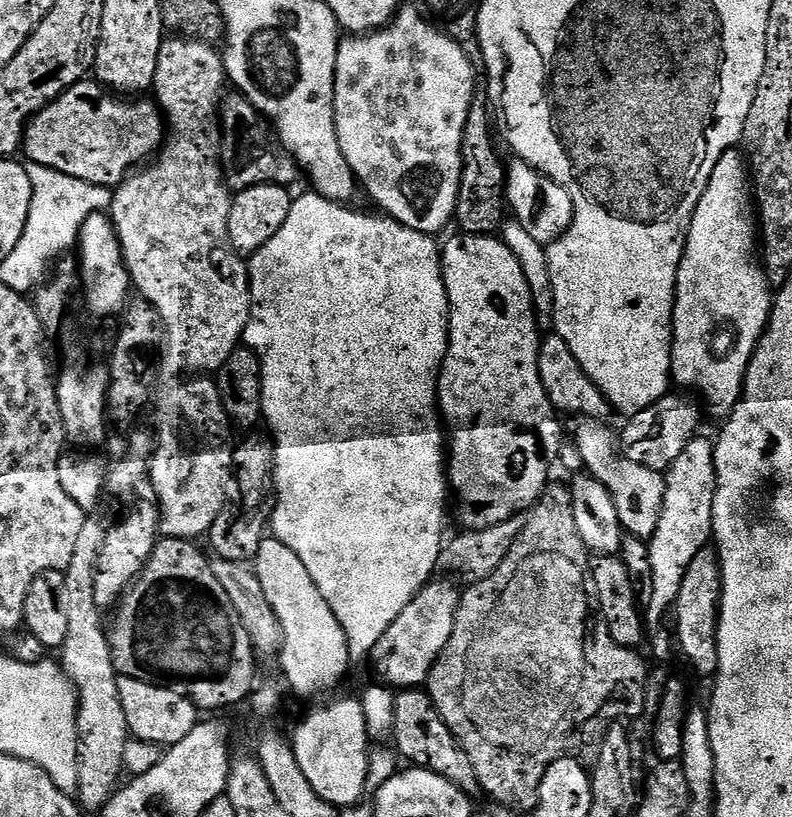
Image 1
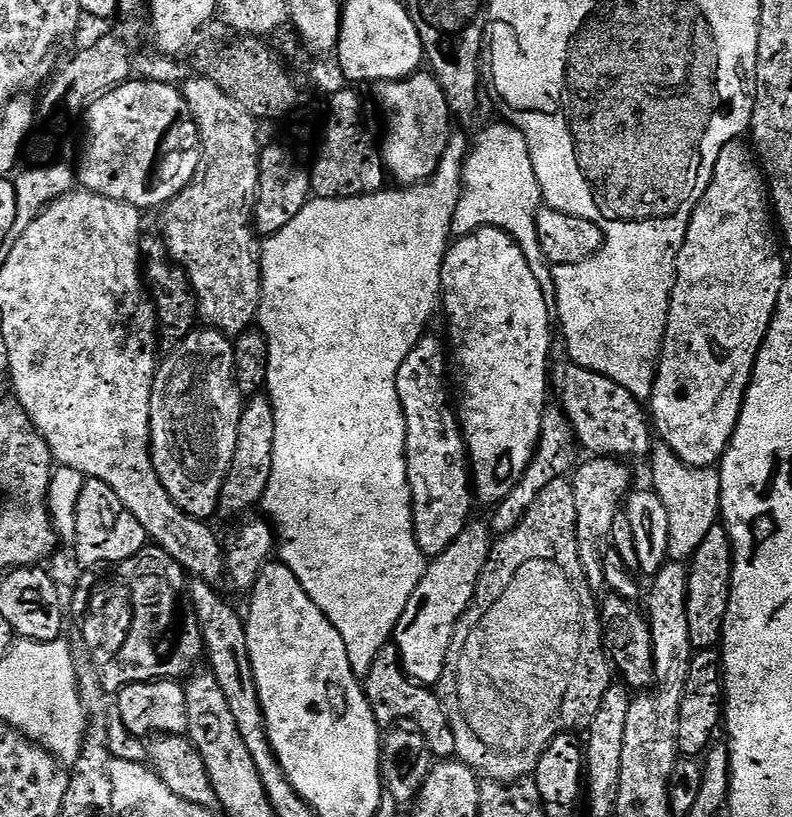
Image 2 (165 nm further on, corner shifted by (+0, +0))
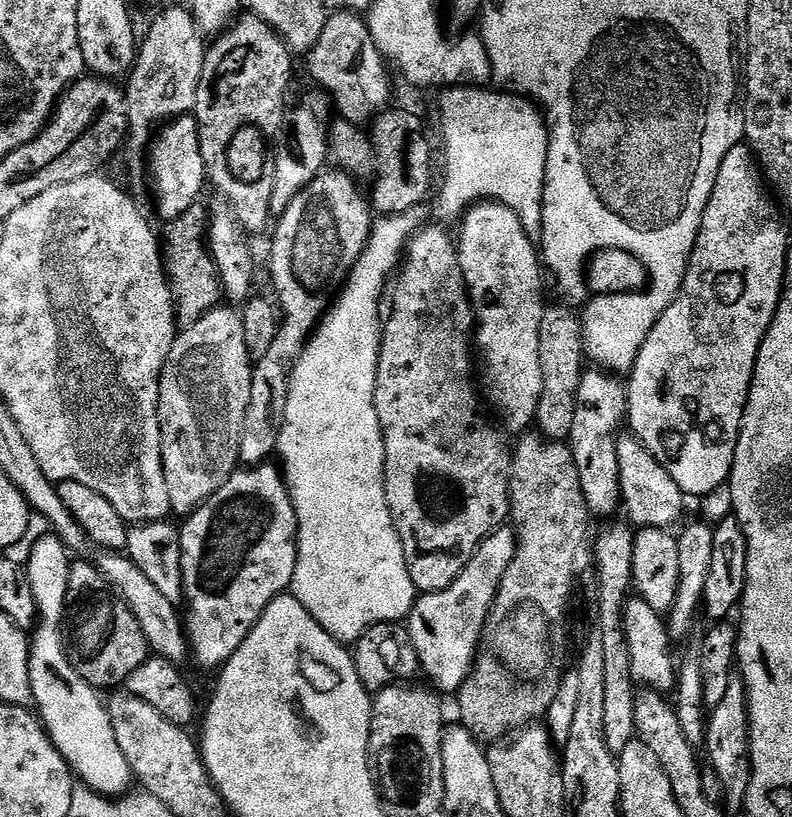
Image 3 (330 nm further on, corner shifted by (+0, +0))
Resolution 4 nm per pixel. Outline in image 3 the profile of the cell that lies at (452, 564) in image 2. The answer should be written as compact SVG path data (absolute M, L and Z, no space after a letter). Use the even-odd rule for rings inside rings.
M511 527L497 528L480 543L480 549L470 558L462 574L458 574L446 590L423 593L412 605L406 617L406 627L414 642L423 675L428 675L427 683L437 693L459 693L460 687L468 681L476 662L484 623L498 594L500 579L514 558L516 541L517 533Z

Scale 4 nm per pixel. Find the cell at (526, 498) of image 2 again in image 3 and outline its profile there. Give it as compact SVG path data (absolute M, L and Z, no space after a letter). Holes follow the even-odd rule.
M561 305L545 307L542 325L539 327L542 394L539 395L534 422L539 435L551 442L562 442L568 438L574 419L576 394L584 373L582 362L586 360L581 319L571 307Z

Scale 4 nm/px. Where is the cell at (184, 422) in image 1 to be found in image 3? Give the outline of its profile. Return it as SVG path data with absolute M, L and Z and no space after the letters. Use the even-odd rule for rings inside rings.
M218 306L213 312L208 312L194 326L183 329L177 335L174 346L166 358L166 366L160 375L160 433L162 434L162 466L166 474L167 489L170 492L170 506L172 516L187 518L194 510L198 510L208 501L211 496L218 494L222 486L230 479L232 473L237 471L240 464L240 439L242 438L242 422L246 418L246 406L250 402L250 382L252 381L252 370L254 360L249 356L246 348L245 331L243 329L243 318L235 307Z

